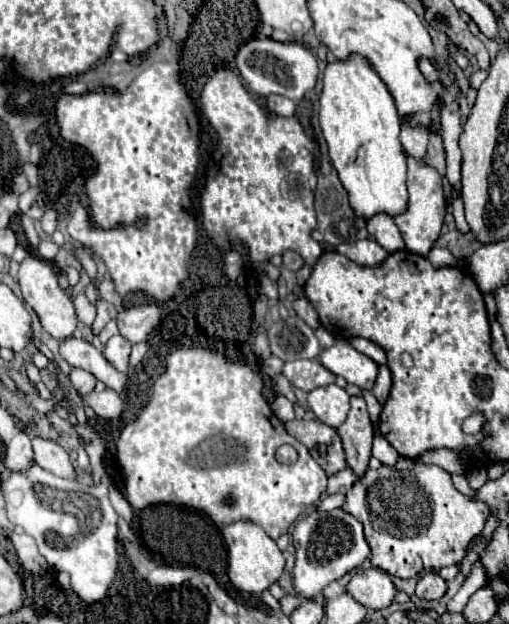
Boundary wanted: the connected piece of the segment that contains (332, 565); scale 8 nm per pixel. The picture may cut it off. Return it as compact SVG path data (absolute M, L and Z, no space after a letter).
M341 508L331 512L313 510L311 514L307 514L303 520L295 524L293 544L297 548L293 568L293 588L301 600L311 600L313 596L321 594L327 584L359 568L369 556L369 544L363 538L361 522Z

